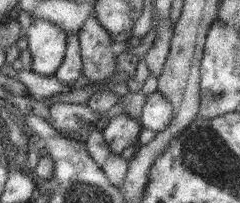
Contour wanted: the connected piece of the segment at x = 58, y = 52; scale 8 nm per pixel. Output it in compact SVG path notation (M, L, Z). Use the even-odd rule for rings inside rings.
M31 20L26 24L24 44L31 54L31 71L52 76L63 64L67 35L47 20Z

